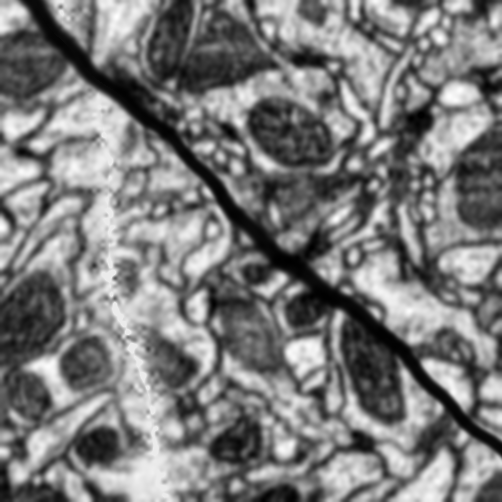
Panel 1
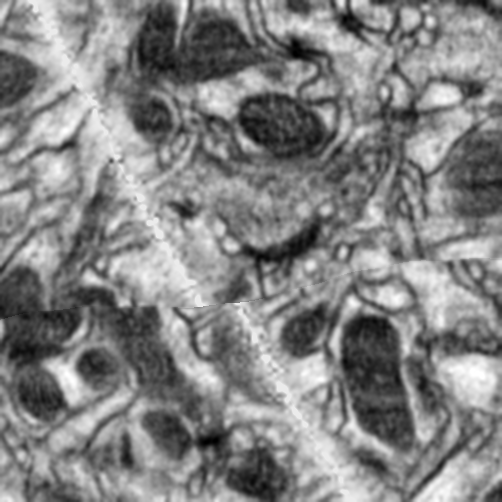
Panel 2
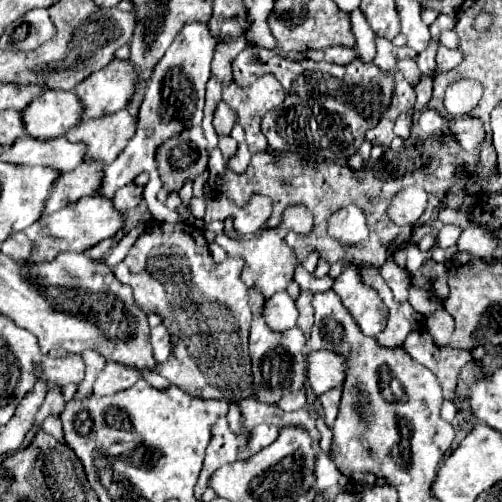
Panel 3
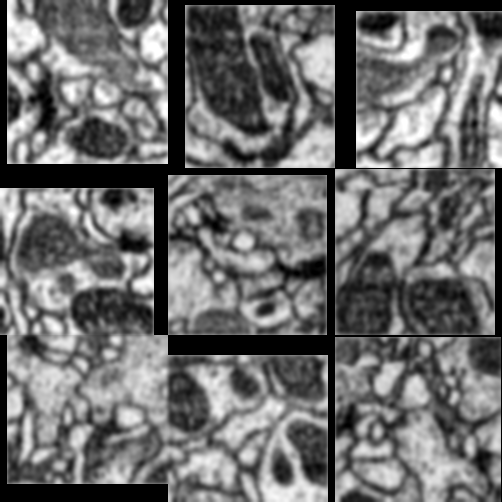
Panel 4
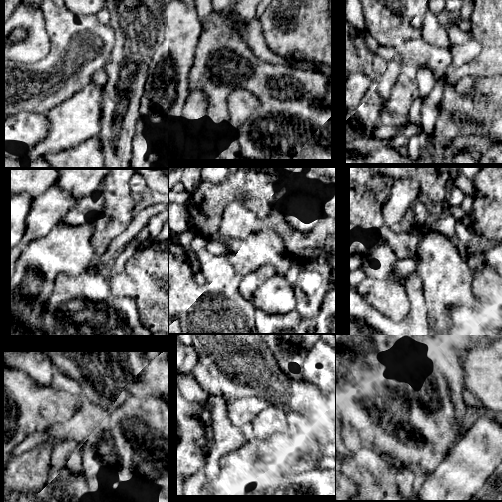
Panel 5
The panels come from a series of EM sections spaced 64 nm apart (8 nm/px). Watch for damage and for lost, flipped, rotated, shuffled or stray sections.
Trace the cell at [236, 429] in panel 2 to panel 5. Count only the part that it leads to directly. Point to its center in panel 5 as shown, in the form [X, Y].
[240, 411]

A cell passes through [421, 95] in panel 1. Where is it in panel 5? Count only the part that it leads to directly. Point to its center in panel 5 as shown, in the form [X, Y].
[297, 26]

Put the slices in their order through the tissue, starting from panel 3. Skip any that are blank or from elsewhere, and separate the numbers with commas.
3, 5, 4, 2, 1

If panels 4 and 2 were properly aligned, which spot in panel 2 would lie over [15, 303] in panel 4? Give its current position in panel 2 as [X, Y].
[185, 109]

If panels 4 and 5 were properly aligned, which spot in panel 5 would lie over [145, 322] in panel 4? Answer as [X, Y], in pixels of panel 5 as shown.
[352, 126]

